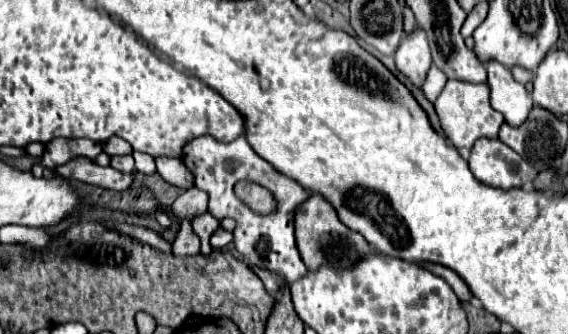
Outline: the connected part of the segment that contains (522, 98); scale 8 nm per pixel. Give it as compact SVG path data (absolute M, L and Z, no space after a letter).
M488 60L486 70L492 108L502 112L508 124L520 126L528 118L530 108L534 106L526 88L512 78L512 72L508 68L496 64L496 60Z

